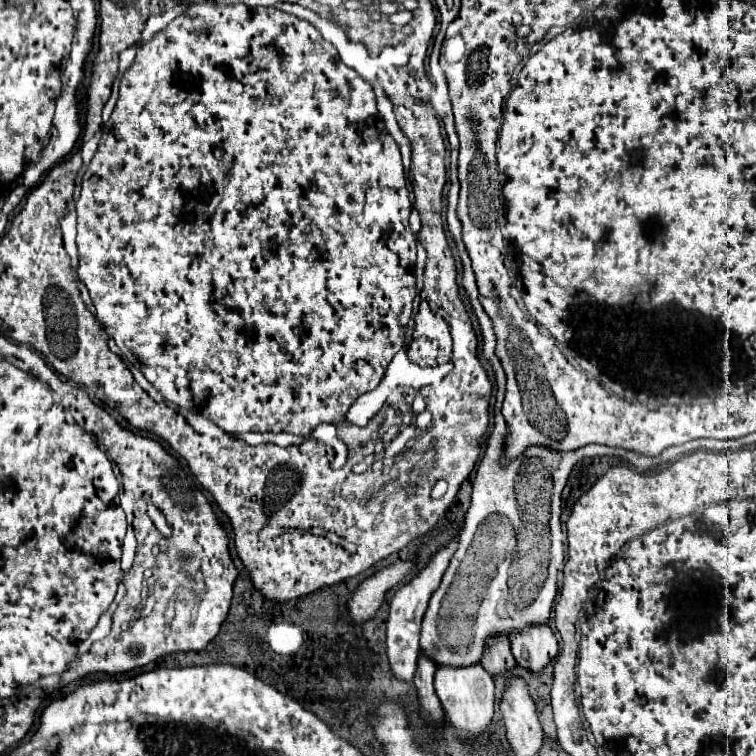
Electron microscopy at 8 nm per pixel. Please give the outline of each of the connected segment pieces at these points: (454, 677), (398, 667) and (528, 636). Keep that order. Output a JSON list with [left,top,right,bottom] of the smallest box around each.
[[435,662,495,734],[387,534,459,680],[511,624,557,672]]

